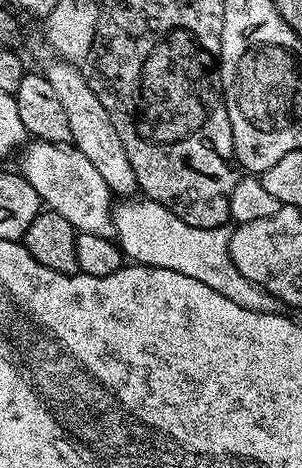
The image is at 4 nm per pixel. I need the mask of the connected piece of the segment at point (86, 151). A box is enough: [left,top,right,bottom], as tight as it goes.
[42,60,138,195]

